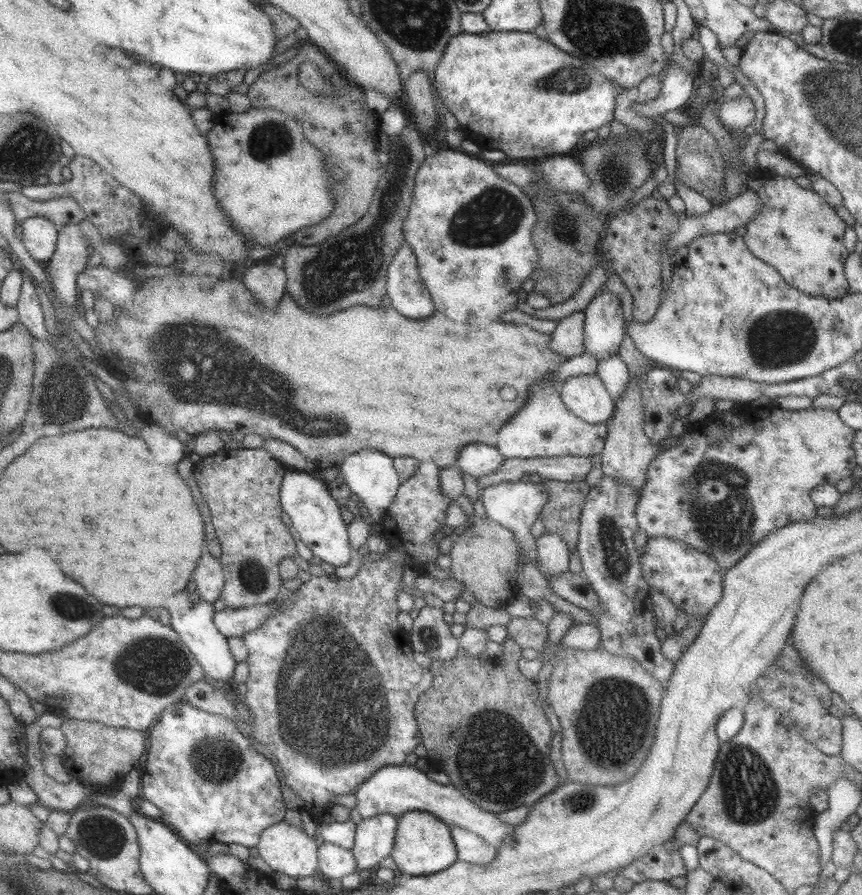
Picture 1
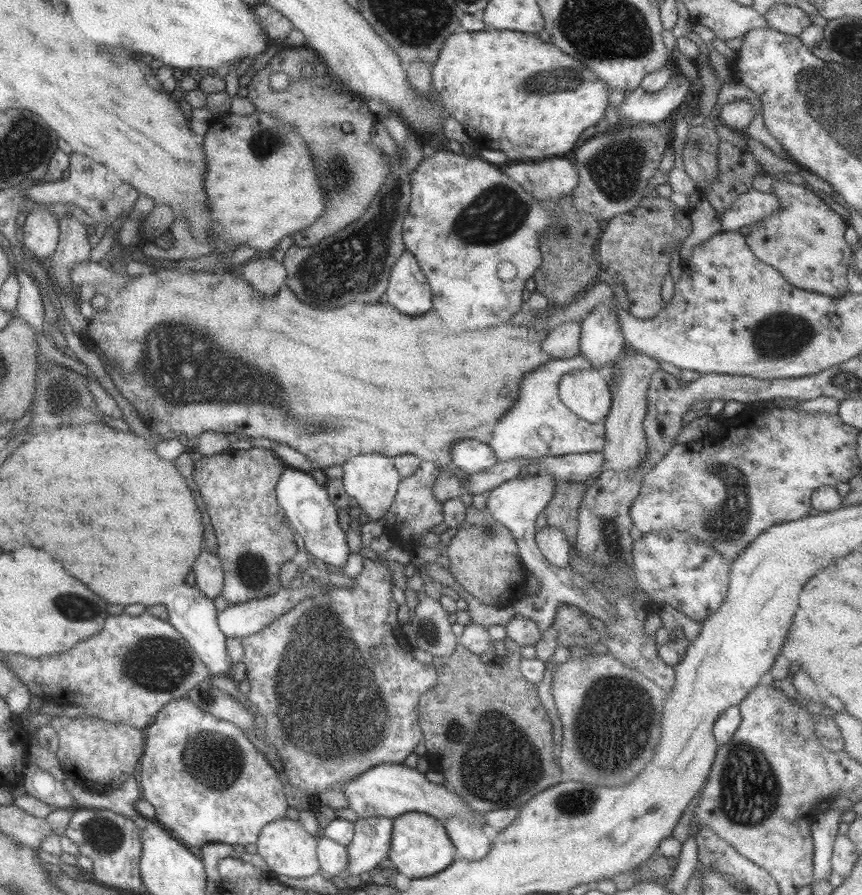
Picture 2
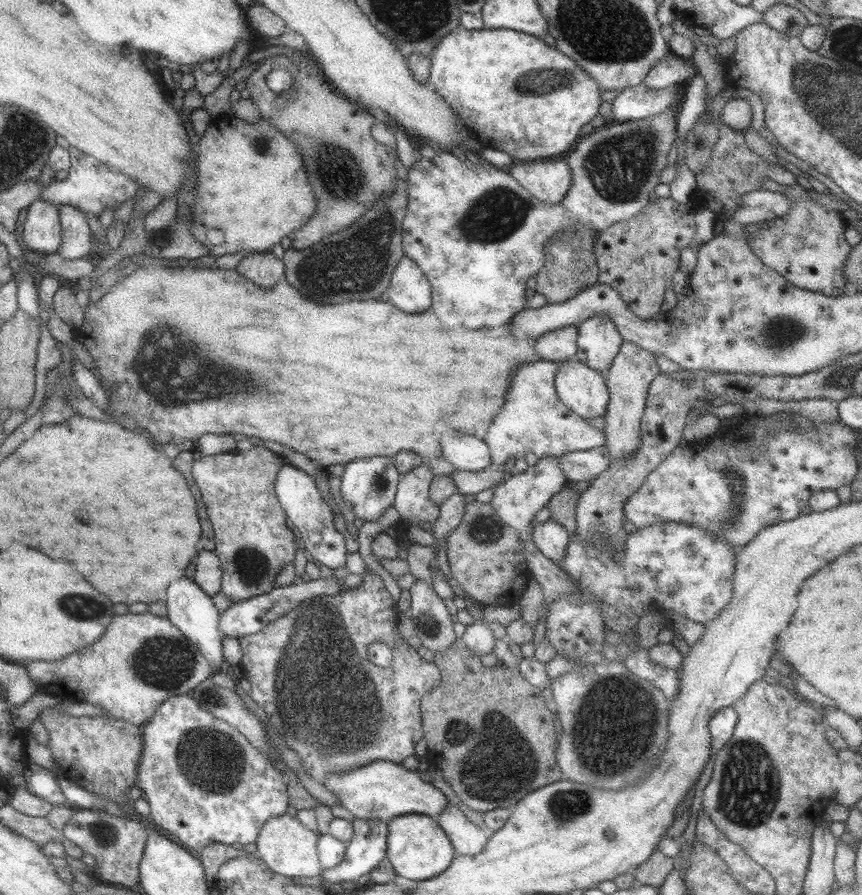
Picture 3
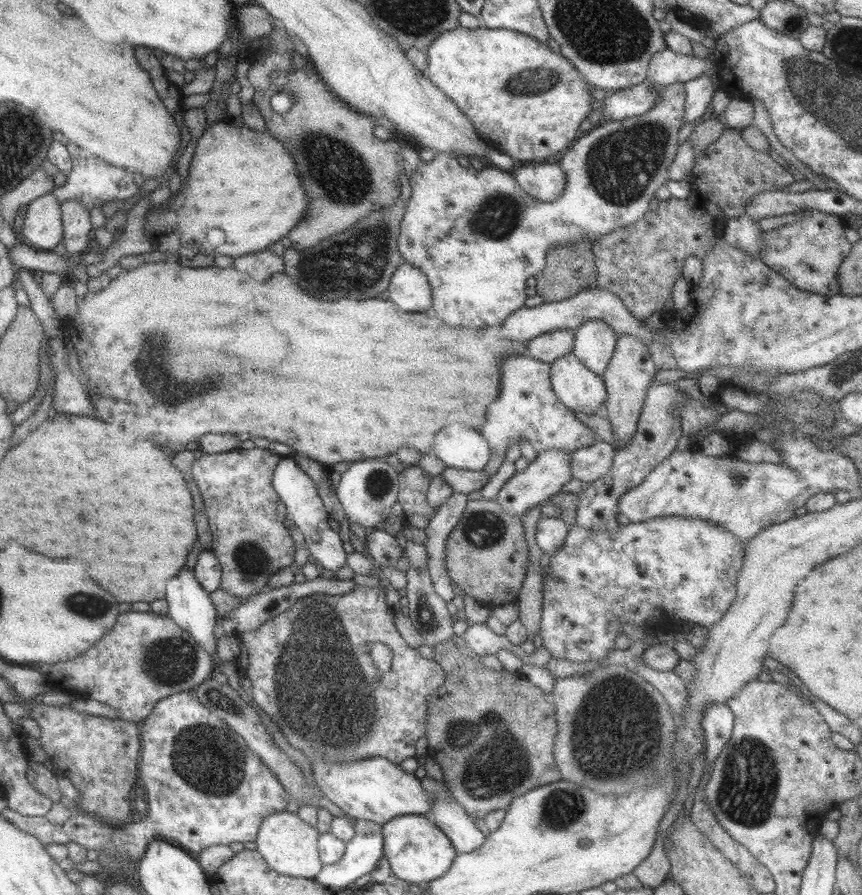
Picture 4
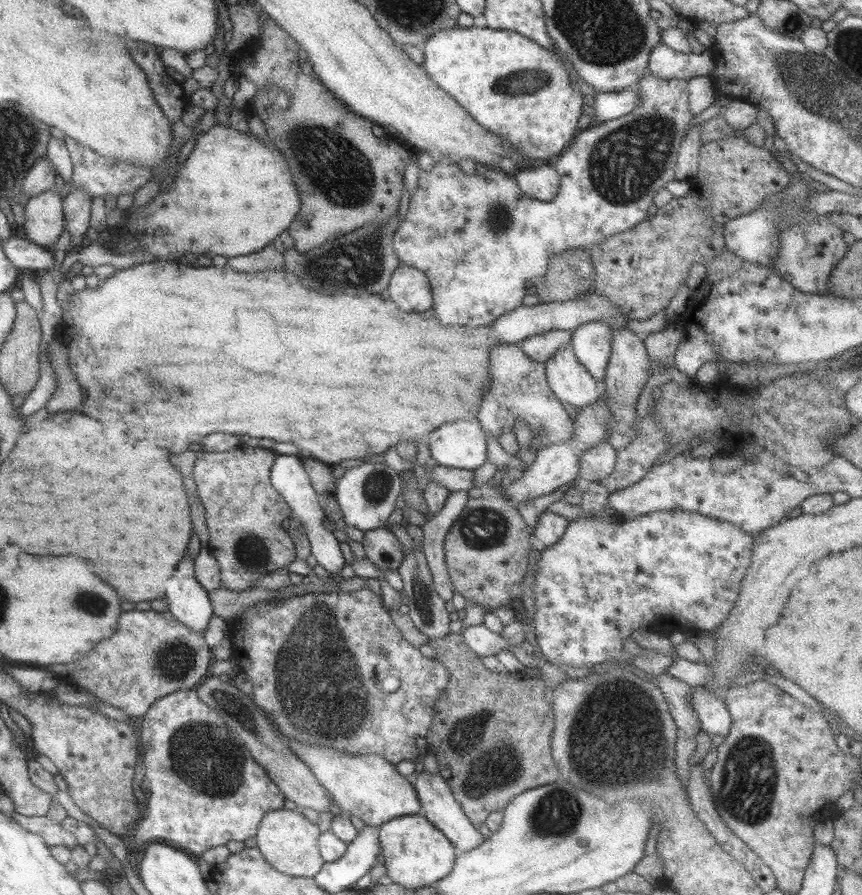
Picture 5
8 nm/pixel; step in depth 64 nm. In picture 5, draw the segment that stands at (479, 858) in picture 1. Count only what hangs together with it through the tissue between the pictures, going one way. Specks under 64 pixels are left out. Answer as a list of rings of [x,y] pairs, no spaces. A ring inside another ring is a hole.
[[[425,770],[420,774],[414,773],[409,778],[409,783],[411,783],[411,787],[419,799],[423,817],[435,826],[435,829],[439,830],[441,834],[445,835],[445,838],[448,838],[455,848],[465,852],[479,846],[484,841],[480,832],[471,825],[467,816],[461,811],[459,804],[450,792],[449,786],[445,784],[438,773],[430,774]]]

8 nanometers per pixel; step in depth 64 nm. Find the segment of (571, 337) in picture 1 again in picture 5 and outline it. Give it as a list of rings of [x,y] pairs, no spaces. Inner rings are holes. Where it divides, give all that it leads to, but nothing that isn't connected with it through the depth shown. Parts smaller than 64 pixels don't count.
[[[549,330],[521,340],[519,346],[529,360],[544,363],[561,346],[570,345],[571,334],[569,330]]]

